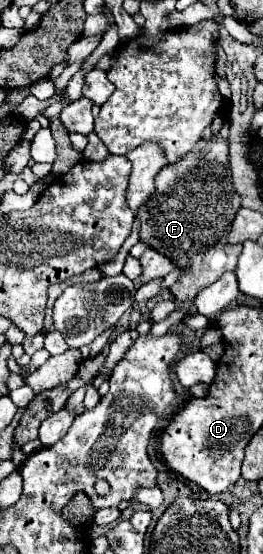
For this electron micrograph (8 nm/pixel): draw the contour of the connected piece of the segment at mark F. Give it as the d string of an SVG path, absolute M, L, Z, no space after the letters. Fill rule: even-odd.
M213 136L209 142L199 140L199 144L177 164L171 164L163 168L157 176L157 196L153 196L145 206L139 208L137 216L141 218L141 240L147 242L151 248L161 252L163 256L171 258L175 266L183 268L181 278L177 284L173 284L169 290L173 296L181 302L191 302L195 298L195 292L199 292L203 286L209 286L217 278L221 278L227 270L235 270L237 258L241 254L241 244L229 244L225 240L225 226L213 222L213 212L237 212L239 210L239 194L235 192L231 184L231 170L227 162L229 146L227 140L221 136Z

